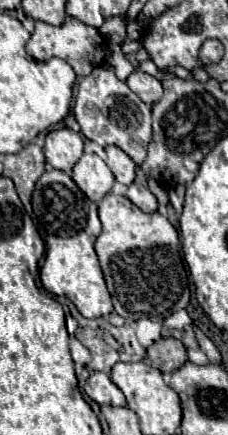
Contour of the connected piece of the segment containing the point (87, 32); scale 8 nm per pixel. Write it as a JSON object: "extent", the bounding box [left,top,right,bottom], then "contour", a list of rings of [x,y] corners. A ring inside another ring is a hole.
{"extent":[26,17,108,77],"contour":[[[66,17],[66,21],[58,27],[36,21],[36,29],[34,29],[30,41],[26,43],[26,53],[30,57],[34,57],[36,61],[48,61],[52,57],[60,57],[72,65],[72,69],[76,71],[78,77],[90,75],[90,71],[94,67],[104,65],[106,49],[108,49],[108,41],[104,39],[104,35],[96,27],[88,27],[74,17]]]}

